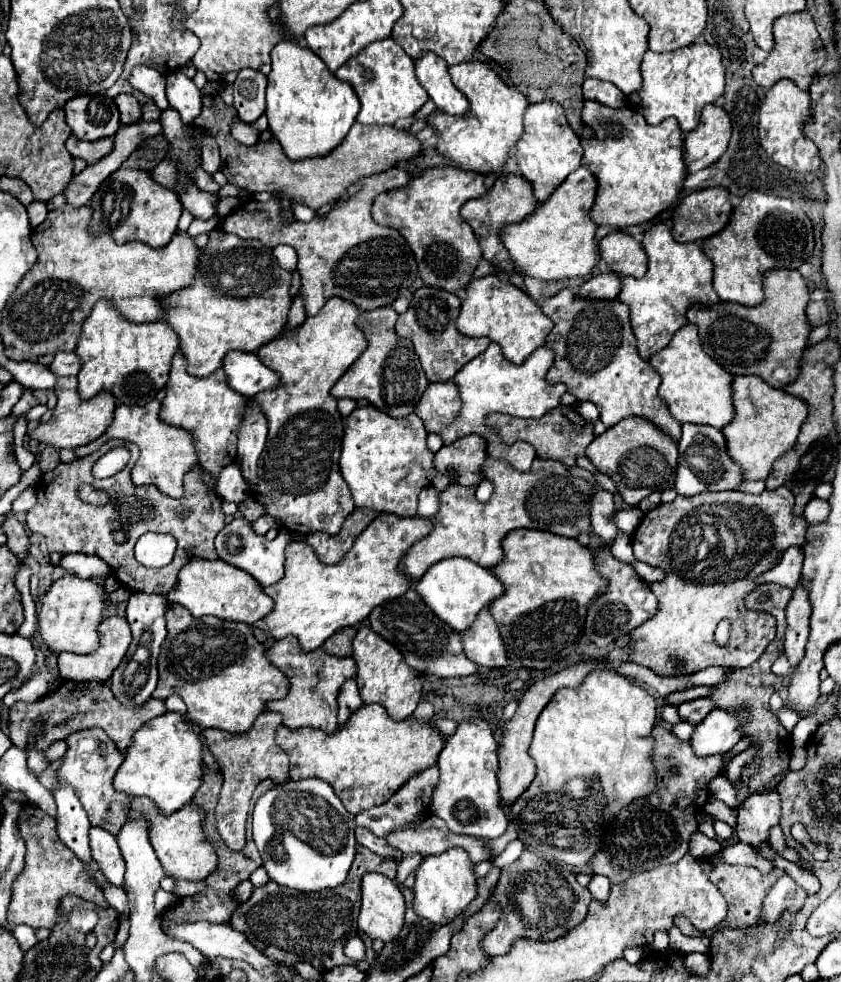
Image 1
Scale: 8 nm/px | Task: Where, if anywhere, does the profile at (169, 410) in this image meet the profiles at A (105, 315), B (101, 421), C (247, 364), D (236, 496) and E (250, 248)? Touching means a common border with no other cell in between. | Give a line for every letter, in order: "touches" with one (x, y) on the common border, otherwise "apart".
A: touches (170, 367)
B: apart
C: touches (229, 385)
D: touches (225, 467)
E: touches (195, 375)

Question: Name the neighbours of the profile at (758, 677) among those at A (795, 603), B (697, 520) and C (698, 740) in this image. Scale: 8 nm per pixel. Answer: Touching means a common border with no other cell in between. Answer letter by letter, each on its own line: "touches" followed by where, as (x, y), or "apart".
A: touches (784, 637)
B: touches (756, 660)
C: touches (733, 714)

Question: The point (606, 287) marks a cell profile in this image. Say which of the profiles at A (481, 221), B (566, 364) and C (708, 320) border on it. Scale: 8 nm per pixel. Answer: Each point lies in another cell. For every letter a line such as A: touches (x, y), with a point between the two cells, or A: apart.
A: apart
B: touches (594, 298)
C: apart

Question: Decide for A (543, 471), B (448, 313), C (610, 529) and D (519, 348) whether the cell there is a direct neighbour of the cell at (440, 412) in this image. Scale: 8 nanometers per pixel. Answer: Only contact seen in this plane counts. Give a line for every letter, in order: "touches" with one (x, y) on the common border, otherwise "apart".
A: apart
B: touches (440, 381)
C: apart
D: apart

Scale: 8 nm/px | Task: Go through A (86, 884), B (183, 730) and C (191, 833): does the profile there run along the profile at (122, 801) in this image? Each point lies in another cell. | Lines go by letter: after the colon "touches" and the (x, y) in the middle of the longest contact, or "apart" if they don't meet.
A: apart
B: touches (114, 776)
C: touches (129, 807)

